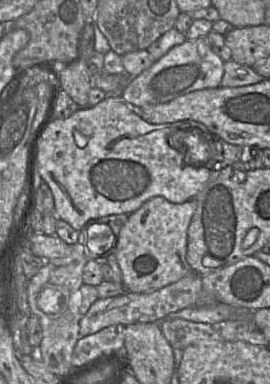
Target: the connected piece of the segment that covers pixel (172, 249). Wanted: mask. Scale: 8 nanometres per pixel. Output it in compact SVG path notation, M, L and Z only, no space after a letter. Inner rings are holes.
M155 196L129 214L114 249L126 291L150 293L179 281L192 271L186 260L187 232L196 208L195 199L175 204Z

